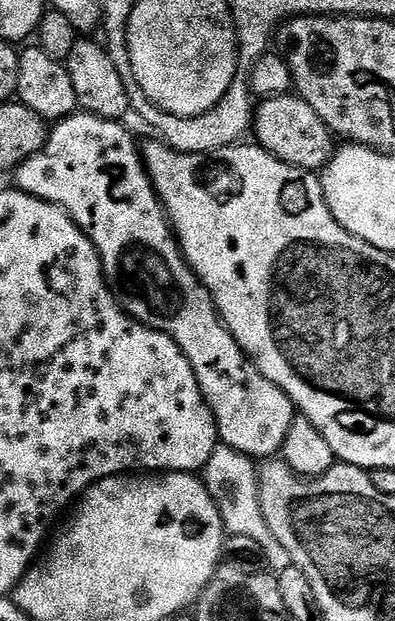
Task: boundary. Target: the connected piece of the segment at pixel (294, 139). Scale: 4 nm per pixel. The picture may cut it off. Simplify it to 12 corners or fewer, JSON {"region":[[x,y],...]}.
{"region":[[299,95],[255,106],[254,141],[282,163],[323,170],[334,134]]}

